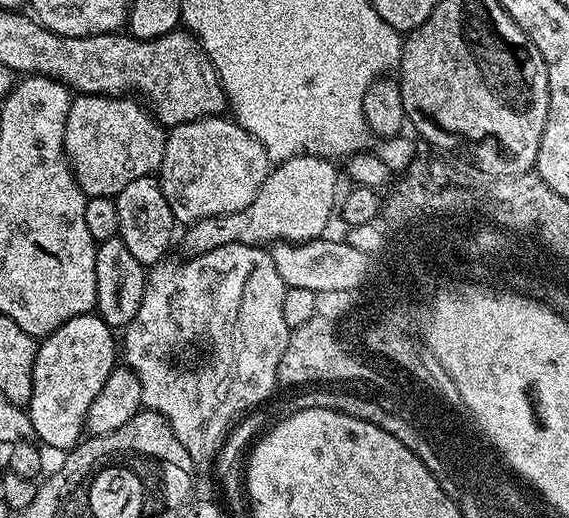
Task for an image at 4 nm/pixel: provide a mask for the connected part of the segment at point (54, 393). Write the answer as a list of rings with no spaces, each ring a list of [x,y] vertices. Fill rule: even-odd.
[[[90,312],[69,319],[69,323],[57,327],[57,331],[38,342],[29,412],[35,437],[48,450],[70,451],[84,436],[89,407],[101,387],[105,387],[105,379],[117,367],[117,337],[111,333],[114,333],[112,326]]]

